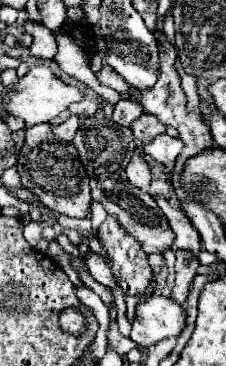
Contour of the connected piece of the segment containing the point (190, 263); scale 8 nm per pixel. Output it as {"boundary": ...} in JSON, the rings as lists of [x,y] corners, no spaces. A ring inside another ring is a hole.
{"boundary":[[[176,251],[176,283],[174,283],[174,289],[172,289],[170,297],[174,301],[178,301],[178,305],[186,303],[190,281],[194,279],[198,265],[200,265],[198,257],[192,257],[186,251]]]}

